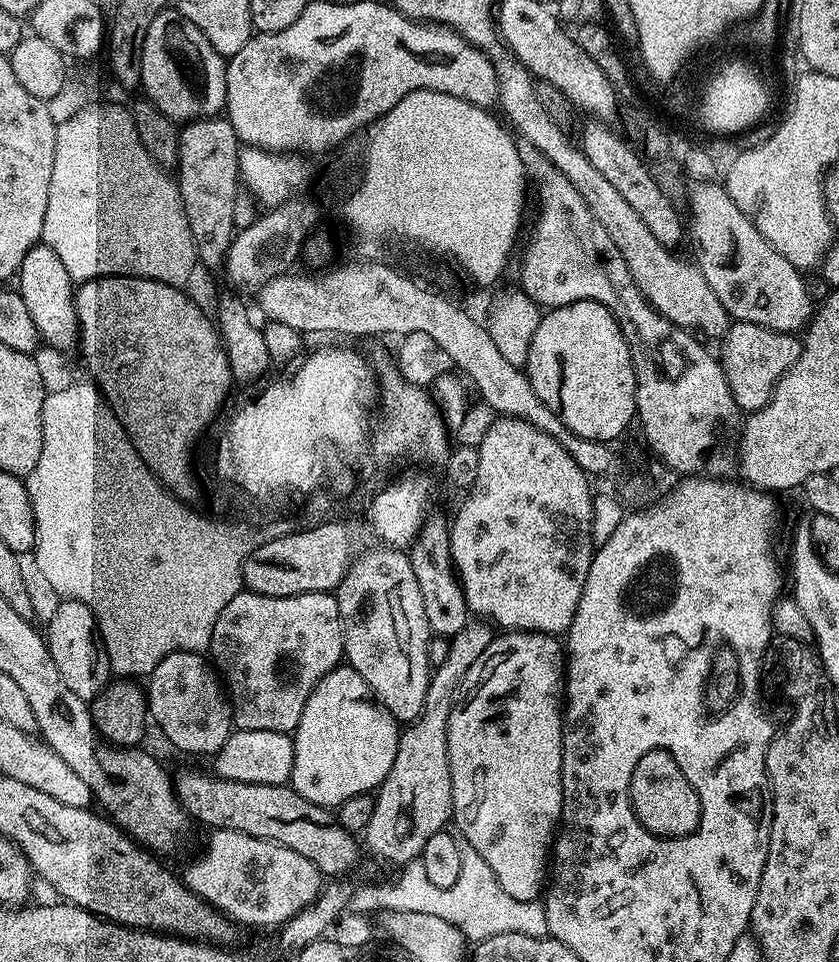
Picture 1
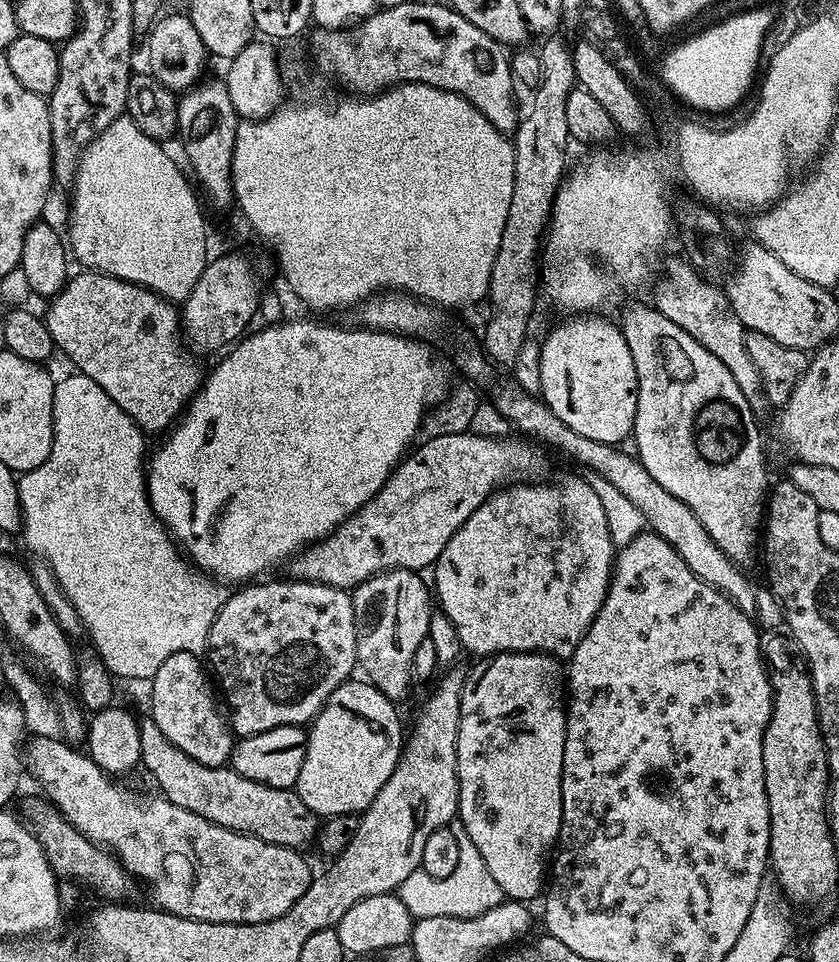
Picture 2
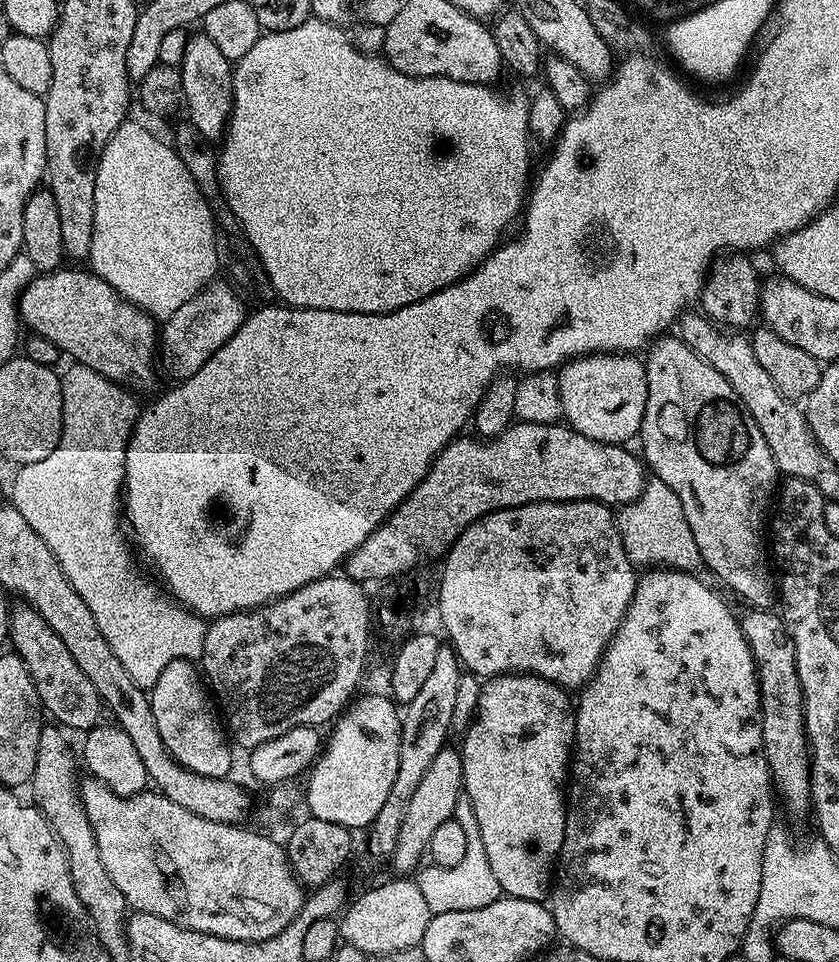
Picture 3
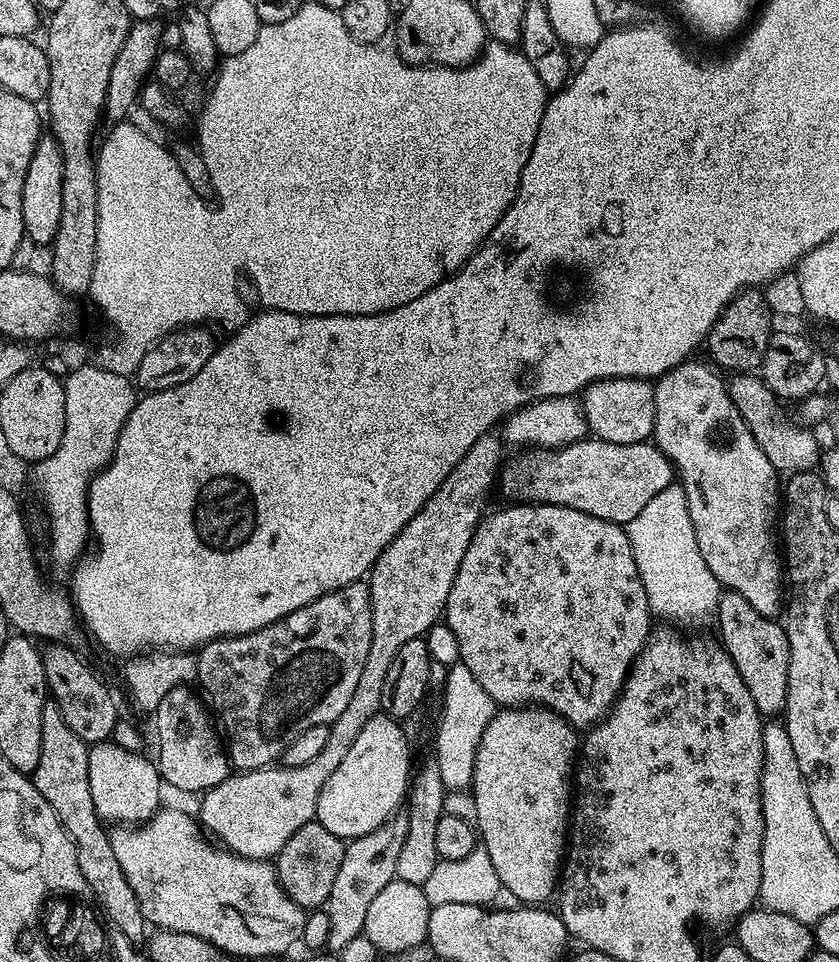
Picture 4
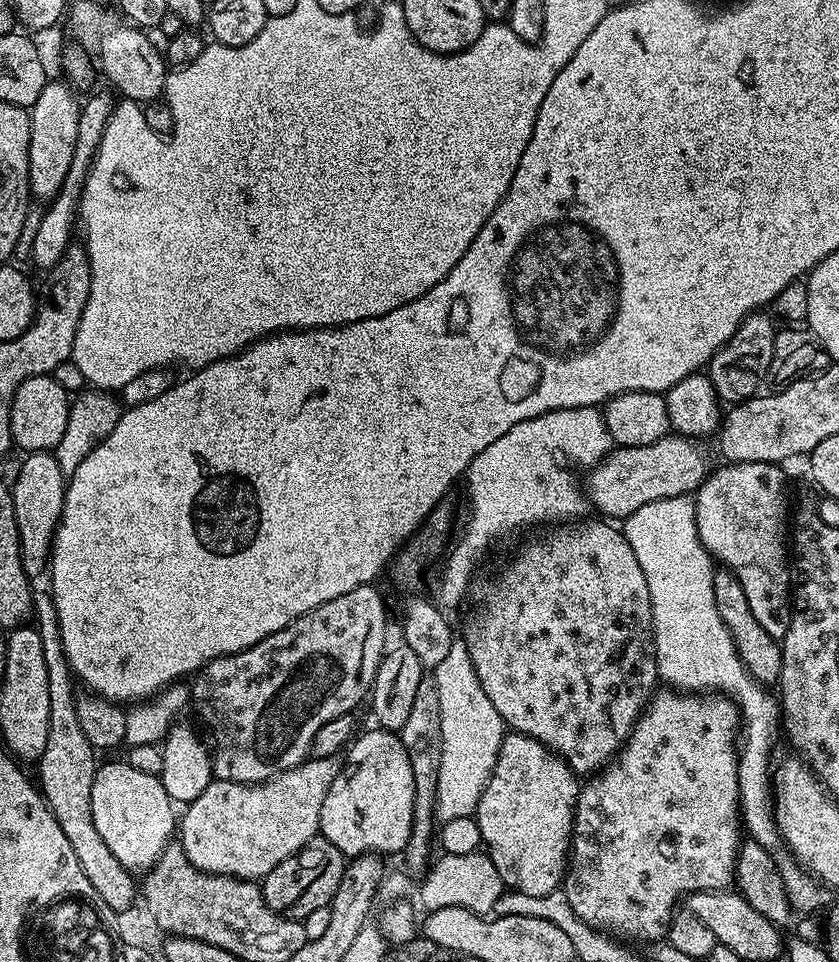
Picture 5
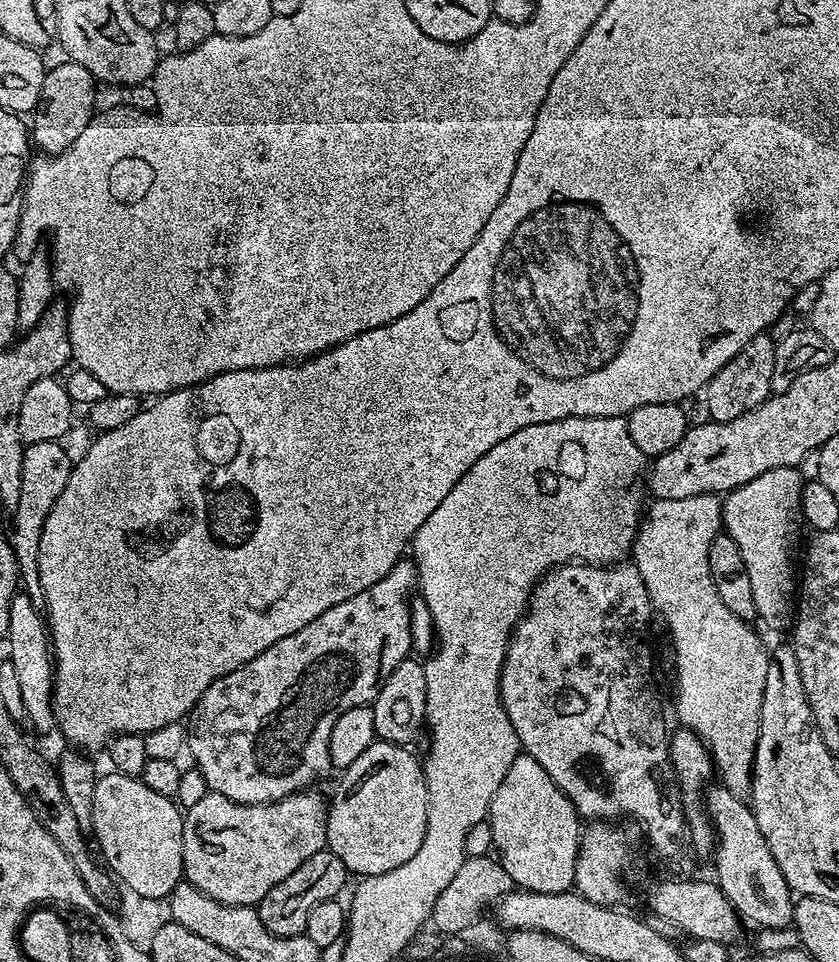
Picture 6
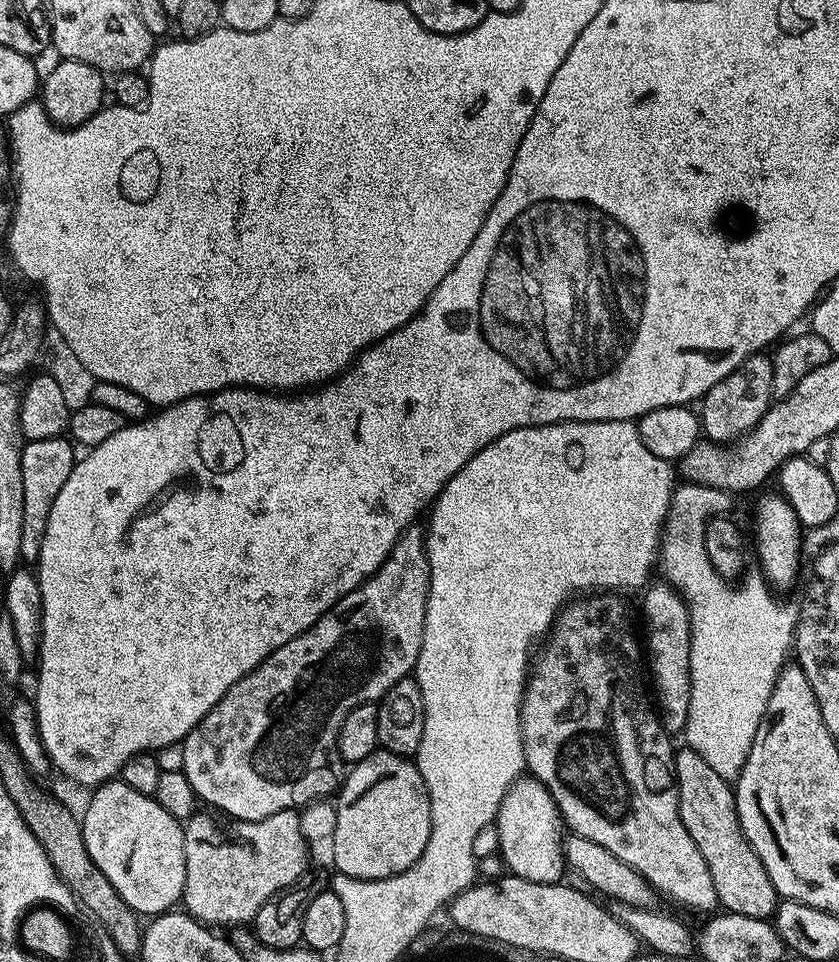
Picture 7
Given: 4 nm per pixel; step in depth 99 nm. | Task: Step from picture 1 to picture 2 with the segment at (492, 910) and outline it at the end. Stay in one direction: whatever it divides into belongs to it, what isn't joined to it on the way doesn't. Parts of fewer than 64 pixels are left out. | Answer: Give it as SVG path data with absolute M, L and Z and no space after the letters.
M459 818L452 821L450 825L458 838L458 863L454 871L446 878L430 878L424 869L419 867L402 882L398 889L398 895L403 906L416 920L422 918L438 918L439 916L453 916L454 918L474 918L486 914L498 906L505 895L498 882L494 882L494 877L490 875L490 870L486 870L486 862L482 862L482 854L478 854L474 842L465 834L464 827Z

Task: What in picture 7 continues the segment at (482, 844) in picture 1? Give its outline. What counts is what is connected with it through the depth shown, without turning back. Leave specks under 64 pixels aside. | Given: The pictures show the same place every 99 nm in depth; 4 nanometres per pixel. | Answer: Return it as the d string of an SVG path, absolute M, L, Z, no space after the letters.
M521 778L504 796L494 821L500 838L499 855L508 863L507 871L520 879L539 884L558 884L565 879L564 845L566 825L555 798L535 778Z

